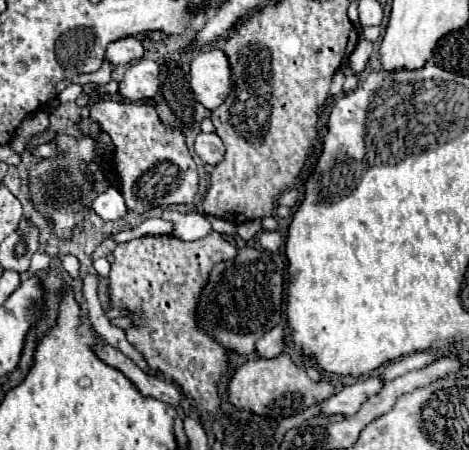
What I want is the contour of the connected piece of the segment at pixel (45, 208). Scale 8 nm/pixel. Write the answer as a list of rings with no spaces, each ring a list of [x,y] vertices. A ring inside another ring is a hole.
[[[62,136],[54,138],[54,142],[60,146],[62,154],[56,158],[42,160],[32,168],[30,194],[36,208],[42,214],[50,214],[54,218],[54,234],[58,238],[70,238],[72,228],[76,226],[76,222],[84,220],[86,212],[90,210],[90,202],[96,196],[96,192],[92,190],[92,176],[86,174],[86,162],[92,162],[94,158],[94,140],[90,136],[84,136],[82,140]]]

